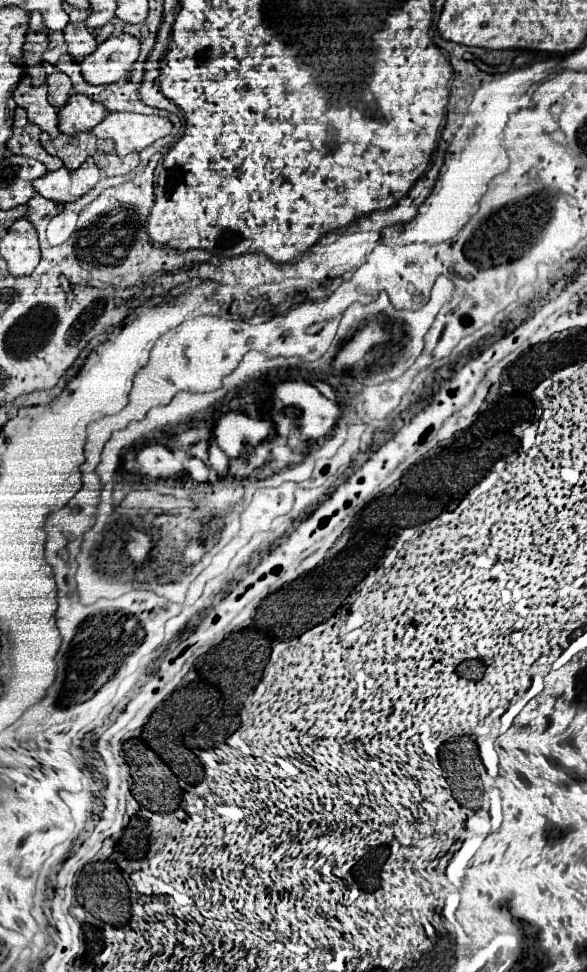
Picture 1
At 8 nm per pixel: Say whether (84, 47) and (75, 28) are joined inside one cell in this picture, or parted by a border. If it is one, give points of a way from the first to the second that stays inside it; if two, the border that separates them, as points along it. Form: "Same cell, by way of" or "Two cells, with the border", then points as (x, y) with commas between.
Same cell, by way of (89, 41)

